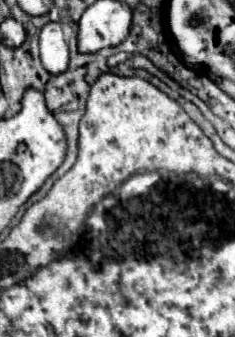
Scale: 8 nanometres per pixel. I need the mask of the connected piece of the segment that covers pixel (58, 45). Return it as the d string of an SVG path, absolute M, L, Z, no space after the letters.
M48 22L40 30L40 58L42 66L54 76L68 70L68 44L58 22Z

